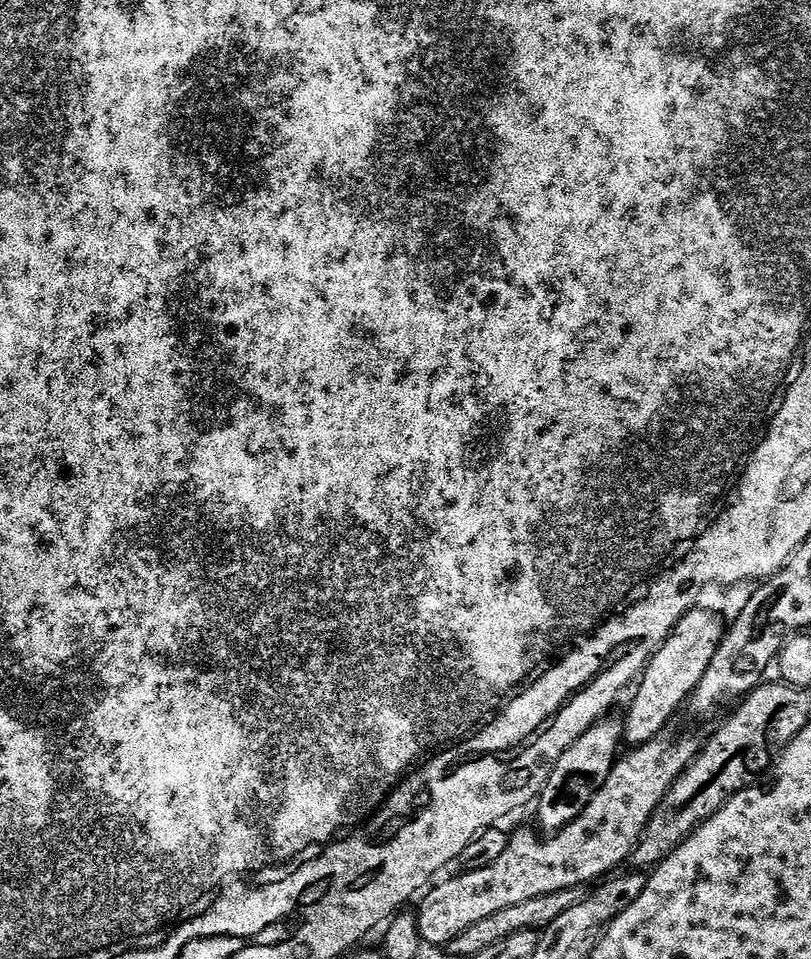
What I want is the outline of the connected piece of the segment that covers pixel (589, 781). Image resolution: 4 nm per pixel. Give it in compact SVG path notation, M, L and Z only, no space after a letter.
M605 718L597 720L564 751L562 758L552 767L552 773L548 775L548 781L544 784L543 790L535 805L536 816L540 819L540 824L545 828L545 833L551 834L561 832L582 810L586 810L588 803L598 794L598 790L610 778L612 768L616 765L618 757L621 755L622 741L624 740L623 719Z

